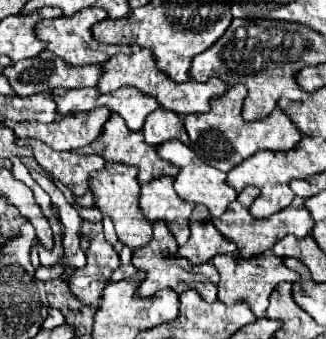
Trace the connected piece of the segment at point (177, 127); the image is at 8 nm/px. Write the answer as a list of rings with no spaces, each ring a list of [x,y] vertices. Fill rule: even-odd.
[[[156,109],[154,113],[148,115],[142,131],[144,131],[146,143],[150,143],[150,145],[160,145],[160,143],[166,143],[170,139],[178,139],[184,145],[190,145],[190,137],[184,129],[182,117],[176,115],[174,111]]]

